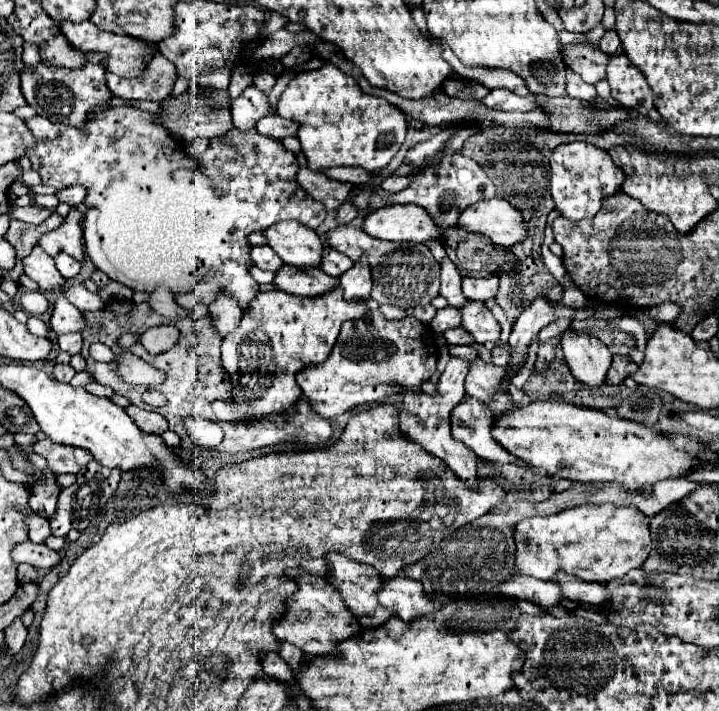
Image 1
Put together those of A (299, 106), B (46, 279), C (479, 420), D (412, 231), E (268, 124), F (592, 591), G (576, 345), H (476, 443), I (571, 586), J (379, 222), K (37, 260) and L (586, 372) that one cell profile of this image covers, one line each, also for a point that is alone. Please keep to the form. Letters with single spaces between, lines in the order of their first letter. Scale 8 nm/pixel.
A
B K
C H
D J
E
F I
G L

